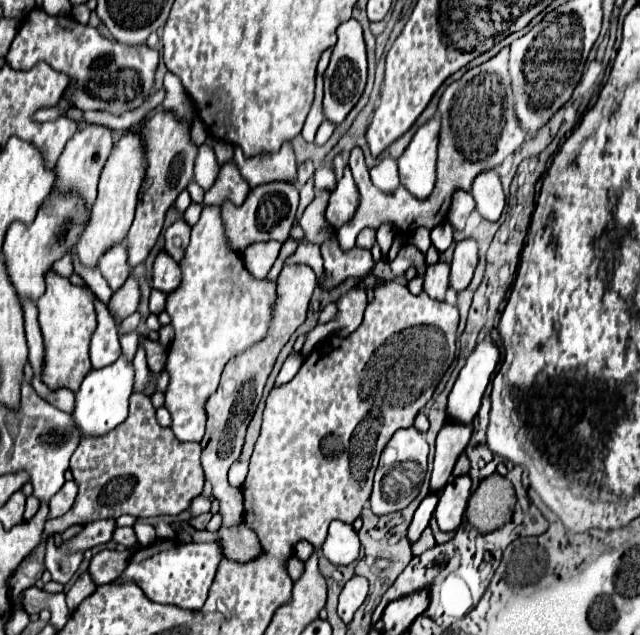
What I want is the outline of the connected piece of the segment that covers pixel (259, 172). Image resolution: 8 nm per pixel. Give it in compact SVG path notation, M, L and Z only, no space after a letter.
M286 142L280 148L280 154L262 154L246 158L242 150L234 148L234 162L238 164L240 174L248 180L252 188L268 184L272 180L294 180L296 182L296 158L292 144Z

